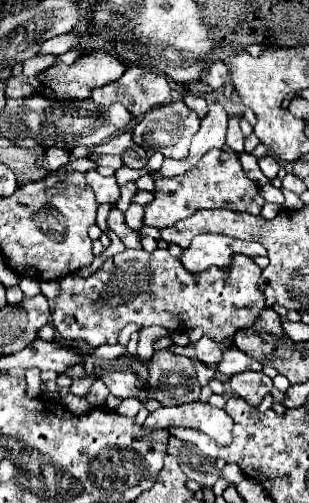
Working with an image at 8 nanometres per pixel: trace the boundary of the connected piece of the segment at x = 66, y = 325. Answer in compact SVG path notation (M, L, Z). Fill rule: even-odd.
M125 249L109 257L101 265L101 269L87 279L75 273L59 279L61 295L57 295L55 299L53 325L63 339L69 339L69 341L83 339L93 347L99 347L105 343L115 345L119 331L127 323L137 323L139 327L161 325L171 331L200 327L211 339L225 339L225 335L233 335L239 329L253 327L261 311L265 309L265 293L259 289L259 277L261 277L261 269L253 263L253 259L239 253L233 255L233 261L229 267L209 267L207 271L193 275L183 267L183 263L177 257L171 257L167 249L155 249L153 253L143 249L141 251Z

